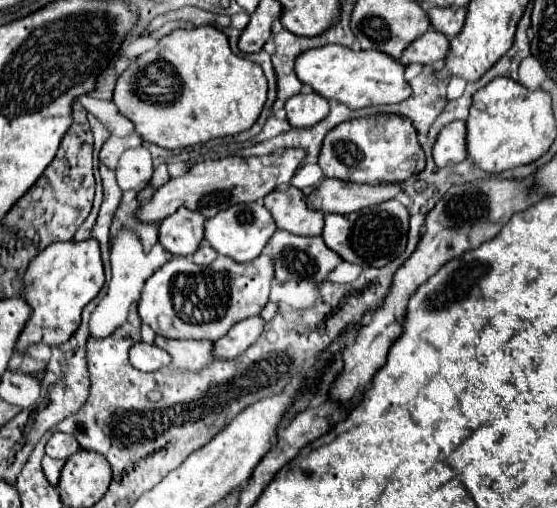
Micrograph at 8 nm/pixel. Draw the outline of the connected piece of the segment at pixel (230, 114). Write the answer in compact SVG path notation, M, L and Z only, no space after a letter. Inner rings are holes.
M199 26L193 30L173 30L161 38L157 48L139 56L131 70L125 70L113 91L113 102L135 124L135 132L161 148L175 150L185 146L203 144L211 138L239 134L251 128L265 104L267 80L263 70L245 58L231 52L227 36L213 26ZM165 60L173 66L181 90L170 103L151 101L137 93L137 76L151 62Z

